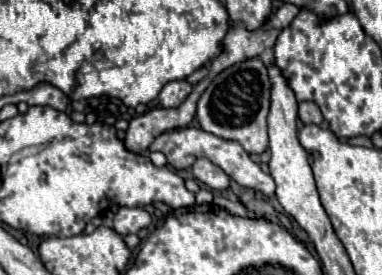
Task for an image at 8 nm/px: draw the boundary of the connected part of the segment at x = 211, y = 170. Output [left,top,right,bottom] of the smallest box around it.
[192,160,230,190]

